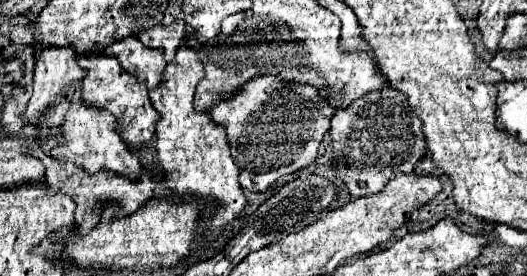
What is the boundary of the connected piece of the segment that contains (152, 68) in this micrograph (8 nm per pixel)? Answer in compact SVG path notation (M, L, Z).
M136 37L122 39L118 43L112 43L96 53L114 55L122 69L130 75L134 75L138 81L144 81L148 89L154 89L162 81L162 71L166 67L166 59L162 51L144 47Z

